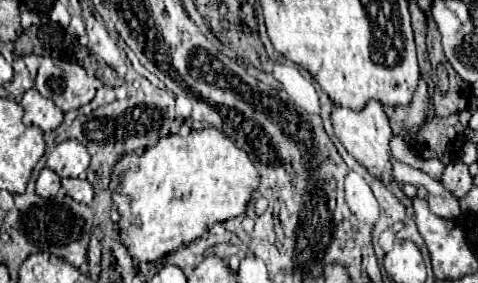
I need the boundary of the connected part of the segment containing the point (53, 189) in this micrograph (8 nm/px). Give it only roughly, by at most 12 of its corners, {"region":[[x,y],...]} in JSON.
{"region":[[44,168],[36,180],[36,194],[52,198],[60,190],[60,176]]}

